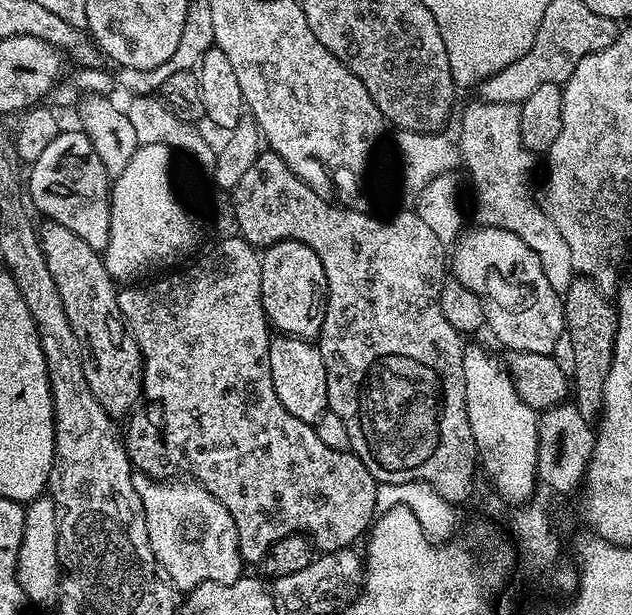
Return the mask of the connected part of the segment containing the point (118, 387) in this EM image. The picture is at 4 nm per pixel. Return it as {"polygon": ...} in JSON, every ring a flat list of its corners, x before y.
{"polygon":[[43,220,38,229,38,242,44,251,44,259,48,271,52,271,52,279,56,282,56,291,60,291,60,303,64,303,64,315,68,315,68,323,72,327,72,335,76,335,76,343,80,345,84,379,88,381,88,391,96,397,100,407,113,419,125,418,139,404,142,396,142,353,134,342,134,337,126,328,126,320,118,306,118,289,116,283,108,275,106,265,102,262,102,253,88,247,80,235,68,231,68,227,60,227,60,223]]}

